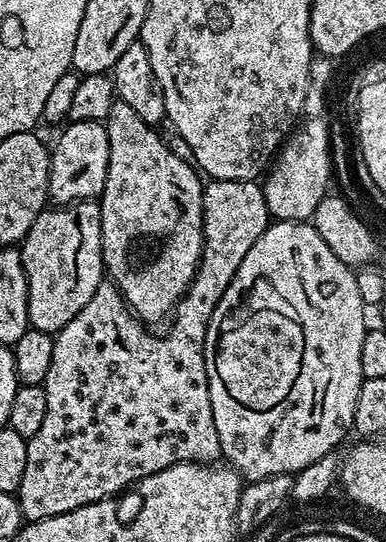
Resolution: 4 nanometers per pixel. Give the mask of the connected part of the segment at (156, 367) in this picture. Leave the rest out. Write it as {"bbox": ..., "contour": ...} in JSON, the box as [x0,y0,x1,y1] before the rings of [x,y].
{"bbox":[16,179,272,521],"contour":[[[211,179],[202,190],[202,257],[198,263],[198,269],[194,275],[194,281],[188,286],[188,290],[182,295],[182,300],[172,313],[174,325],[167,330],[166,336],[153,336],[153,331],[147,330],[142,321],[137,319],[133,312],[126,306],[126,299],[120,295],[115,284],[103,282],[92,294],[92,302],[68,322],[68,326],[61,328],[54,336],[52,346],[52,364],[48,366],[46,383],[44,385],[48,394],[48,414],[44,417],[44,423],[32,438],[27,440],[28,462],[24,462],[24,478],[20,478],[20,486],[16,493],[18,509],[22,512],[23,521],[43,520],[52,518],[56,514],[64,514],[76,510],[80,506],[94,504],[97,500],[117,497],[121,488],[137,485],[138,481],[156,474],[173,464],[208,464],[213,465],[214,459],[222,456],[220,446],[220,434],[216,434],[216,422],[212,418],[212,398],[208,394],[208,374],[206,373],[206,359],[204,358],[204,342],[206,341],[206,327],[212,318],[212,310],[216,310],[216,302],[224,294],[224,290],[232,282],[236,270],[240,270],[240,262],[244,262],[244,254],[252,250],[256,238],[264,234],[264,230],[270,227],[272,217],[268,206],[264,202],[261,183],[252,180],[216,180]]]}

